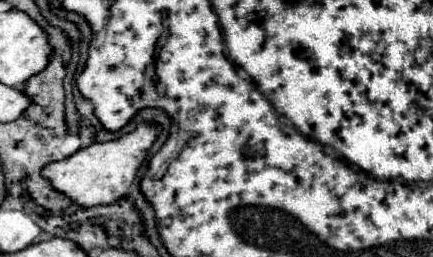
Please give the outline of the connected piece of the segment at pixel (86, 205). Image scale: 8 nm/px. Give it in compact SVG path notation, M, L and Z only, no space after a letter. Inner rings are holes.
M138 125L136 131L124 135L122 139L108 143L94 143L86 149L76 151L68 159L54 161L42 169L42 177L58 189L58 193L70 197L82 209L90 209L94 205L108 205L118 201L130 189L138 167L142 165L146 151L152 147L156 135L160 133L158 125Z

